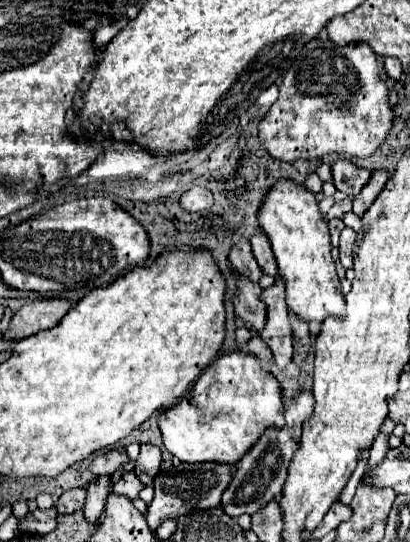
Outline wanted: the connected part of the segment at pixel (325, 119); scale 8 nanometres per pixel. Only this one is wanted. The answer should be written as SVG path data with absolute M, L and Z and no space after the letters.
M310 41L302 55L286 71L278 101L270 107L266 117L260 121L260 141L264 149L280 161L296 159L322 159L324 155L342 153L356 159L366 159L376 153L376 149L386 141L394 127L394 111L388 101L384 63L376 59L368 45L338 47L332 41Z

